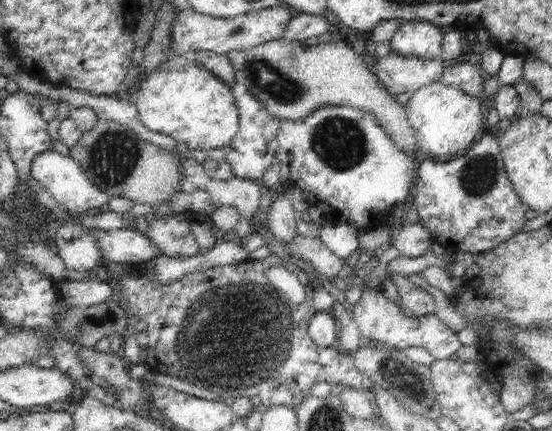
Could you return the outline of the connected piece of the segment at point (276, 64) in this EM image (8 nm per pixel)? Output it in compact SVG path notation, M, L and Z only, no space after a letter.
M281 37L245 51L229 51L226 56L235 70L235 83L245 85L247 92L263 102L265 108L280 120L302 120L327 104L359 108L377 118L401 152L416 158L420 145L405 106L397 102L395 95L388 92L345 41L305 46L302 42Z

